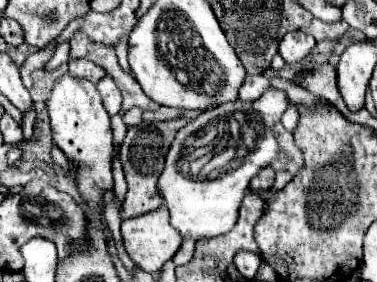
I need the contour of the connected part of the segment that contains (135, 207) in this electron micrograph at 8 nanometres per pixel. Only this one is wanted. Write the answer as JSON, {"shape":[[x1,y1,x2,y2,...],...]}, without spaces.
{"shape":[[178,118,178,120,170,120,170,122,160,122,158,128,142,128,142,126,132,126,128,128,128,134,122,142,122,150,120,150,120,160,124,166,124,174,126,174,126,182,128,182,128,192,124,198,124,212,122,218,134,218,140,214,146,214,148,210,154,210,156,206,162,206,164,198,158,192,158,176,164,168,164,160,166,154,170,150,170,144,176,136,176,132,186,126,188,120,186,118]]}

